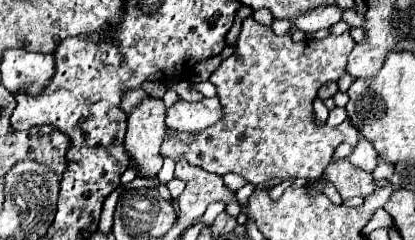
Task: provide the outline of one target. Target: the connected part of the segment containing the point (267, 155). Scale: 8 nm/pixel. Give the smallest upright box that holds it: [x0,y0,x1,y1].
[160,16,354,186]

